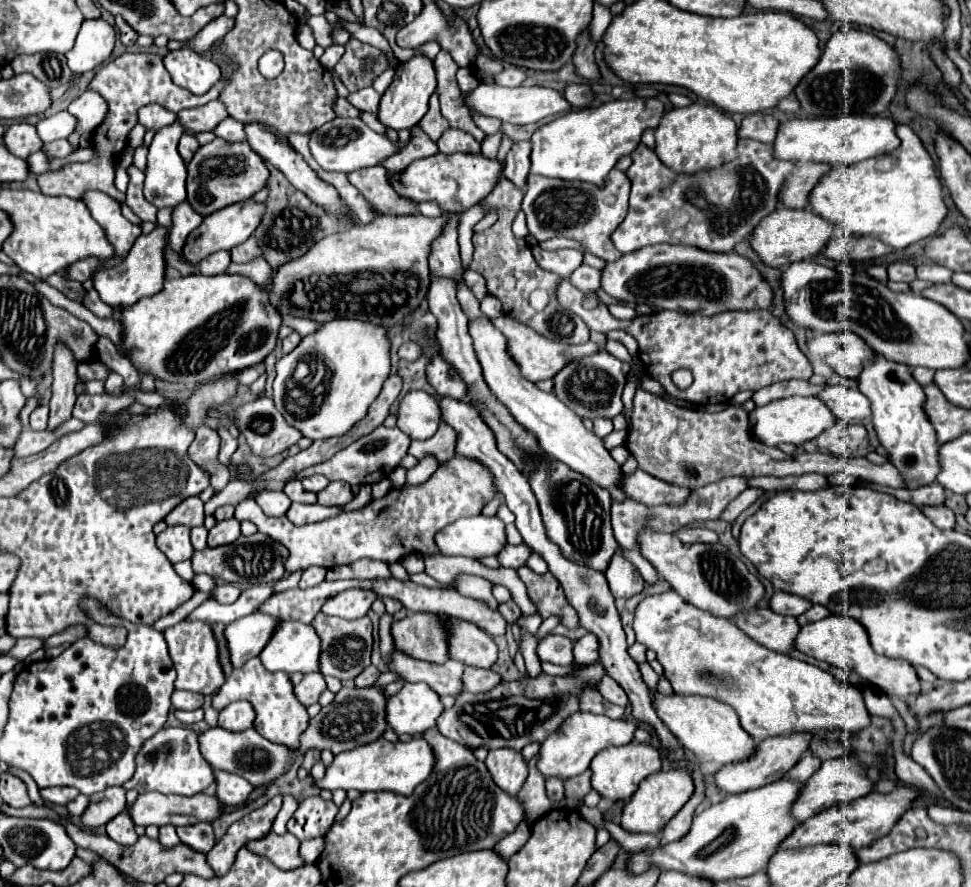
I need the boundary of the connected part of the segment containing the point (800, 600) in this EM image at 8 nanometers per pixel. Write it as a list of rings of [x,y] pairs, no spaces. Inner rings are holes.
[[[776,591],[770,599],[770,607],[772,611],[780,613],[780,615],[794,615],[798,617],[800,613],[806,613],[810,607],[812,607],[812,601],[808,603],[804,597],[800,595],[788,595],[788,593],[782,593],[782,591]]]

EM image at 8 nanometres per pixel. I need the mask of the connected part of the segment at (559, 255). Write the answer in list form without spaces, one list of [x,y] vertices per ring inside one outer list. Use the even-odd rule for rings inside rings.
[[[538,245],[532,247],[532,255],[536,263],[560,277],[568,277],[576,267],[582,263],[582,253],[576,249],[556,249],[556,251],[544,251]]]

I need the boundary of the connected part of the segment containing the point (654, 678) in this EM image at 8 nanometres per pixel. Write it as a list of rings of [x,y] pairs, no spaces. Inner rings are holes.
[[[644,663],[644,665],[640,665],[640,673],[642,673],[642,679],[646,681],[646,685],[652,689],[652,691],[656,691],[656,685],[658,685],[658,681],[660,681],[660,677],[654,673],[654,669],[648,665],[648,663]]]

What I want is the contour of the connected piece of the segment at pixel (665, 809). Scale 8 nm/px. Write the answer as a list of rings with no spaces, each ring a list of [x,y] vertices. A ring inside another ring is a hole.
[[[672,769],[658,771],[640,783],[640,789],[630,797],[630,801],[622,809],[622,829],[628,833],[660,833],[662,827],[680,811],[680,807],[692,795],[692,777],[688,769]]]

